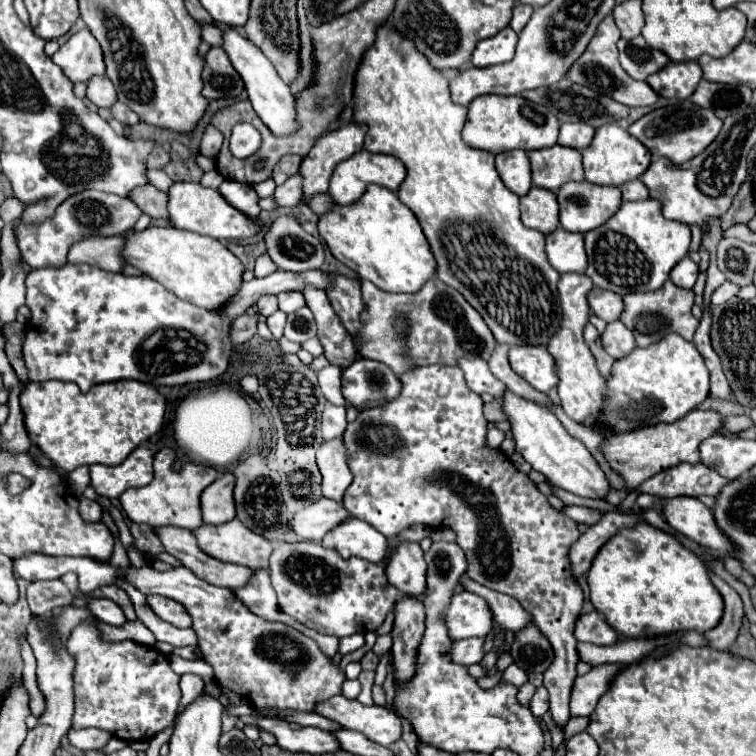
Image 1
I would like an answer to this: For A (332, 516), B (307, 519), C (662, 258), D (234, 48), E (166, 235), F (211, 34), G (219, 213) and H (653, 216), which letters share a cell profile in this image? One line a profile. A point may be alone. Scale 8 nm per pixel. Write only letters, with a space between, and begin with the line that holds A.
A B
C H
D
E
F
G

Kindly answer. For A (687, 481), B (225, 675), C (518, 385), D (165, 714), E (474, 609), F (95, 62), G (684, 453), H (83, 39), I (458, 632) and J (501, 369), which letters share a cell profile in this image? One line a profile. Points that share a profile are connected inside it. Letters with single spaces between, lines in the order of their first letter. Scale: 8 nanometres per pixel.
A
B
C J
D
E I
F H
G

